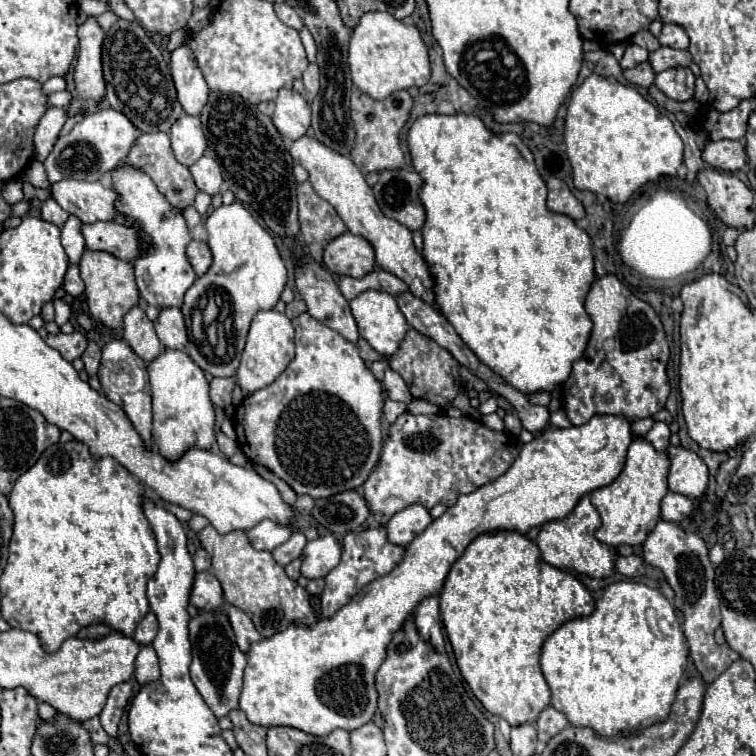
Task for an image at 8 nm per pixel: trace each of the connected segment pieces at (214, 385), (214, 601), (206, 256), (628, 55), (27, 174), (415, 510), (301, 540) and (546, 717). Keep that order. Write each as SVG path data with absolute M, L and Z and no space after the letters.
M214 377L210 381L210 399L216 407L226 407L232 403L232 389L234 379L232 377Z
M200 571L194 575L194 585L190 591L190 603L194 607L220 607L224 605L220 581L210 571Z
M190 241L186 247L186 255L188 255L188 261L198 277L204 275L204 271L208 271L208 267L212 265L210 247L204 241Z
M628 45L626 51L624 51L624 57L620 59L620 67L622 69L632 69L632 67L636 67L638 63L642 63L646 59L648 59L648 51L646 49L642 49L638 45Z
M34 163L34 165L28 165L24 171L22 171L22 177L24 181L32 183L34 187L44 187L48 189L48 179L46 179L46 171L44 171L44 165L42 163Z
M414 503L396 513L384 527L390 543L406 547L420 531L424 531L424 527L428 527L428 523L432 523L428 509Z
M294 531L286 543L278 545L278 547L272 551L272 555L274 555L276 563L284 567L284 565L288 565L292 559L296 559L296 557L302 555L304 545L306 545L306 537L304 537L300 531Z
M548 705L542 713L540 713L540 717L538 717L538 721L536 721L536 729L538 729L538 739L540 741L548 741L548 739L552 739L554 735L558 735L564 727L568 727L570 725L570 721L566 719L566 715L564 713L560 713L558 709L554 709L552 705Z

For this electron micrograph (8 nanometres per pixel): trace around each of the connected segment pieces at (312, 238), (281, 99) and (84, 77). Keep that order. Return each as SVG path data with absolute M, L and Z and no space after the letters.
M308 181L298 185L298 221L300 237L308 247L308 253L322 263L322 253L326 245L346 231L344 221L338 217L336 209L320 199Z
M280 89L272 121L282 137L298 139L310 127L310 107L294 89Z
M88 17L86 23L78 27L78 57L74 67L74 81L78 97L70 103L70 115L78 111L94 111L104 97L104 77L102 77L102 61L100 47L104 39L104 31L98 25L96 17Z

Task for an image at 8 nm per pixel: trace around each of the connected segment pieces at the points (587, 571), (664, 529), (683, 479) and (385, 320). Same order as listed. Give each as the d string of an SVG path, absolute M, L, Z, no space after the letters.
M584 495L578 505L572 509L570 515L566 515L564 519L556 519L556 521L548 521L540 527L540 535L536 539L538 549L542 553L542 557L552 563L554 567L566 567L572 569L576 573L584 573L588 577L608 577L614 571L614 561L616 561L616 553L612 547L604 547L604 543L600 543L594 533L600 527L600 515L594 509L594 505L590 503L590 497Z
M658 521L642 543L642 559L652 567L660 567L666 575L668 585L674 589L674 607L684 613L682 629L690 647L690 657L694 659L694 665L700 671L702 679L706 683L712 683L740 655L732 651L726 643L718 645L714 641L714 631L720 627L720 607L714 585L714 567L708 561L708 549L704 541L696 533L688 533L674 523Z
M684 447L666 449L670 459L668 489L690 499L700 499L708 487L708 467L704 461Z
M374 289L364 291L350 301L350 309L360 337L364 337L376 353L390 357L400 347L408 323L390 293Z

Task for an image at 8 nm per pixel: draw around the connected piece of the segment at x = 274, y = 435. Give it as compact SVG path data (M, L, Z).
M308 313L294 317L292 325L296 329L296 357L274 383L244 397L234 411L232 425L238 435L238 445L250 461L268 467L298 495L320 499L358 489L380 461L384 385L366 367L356 345L338 331Z

